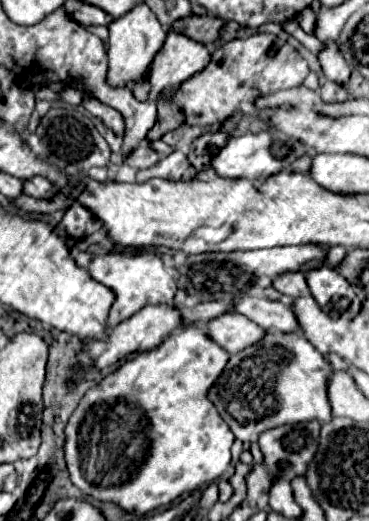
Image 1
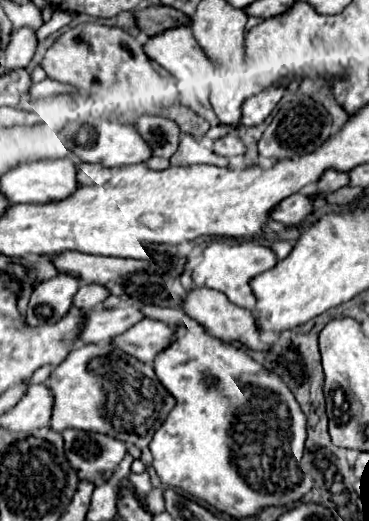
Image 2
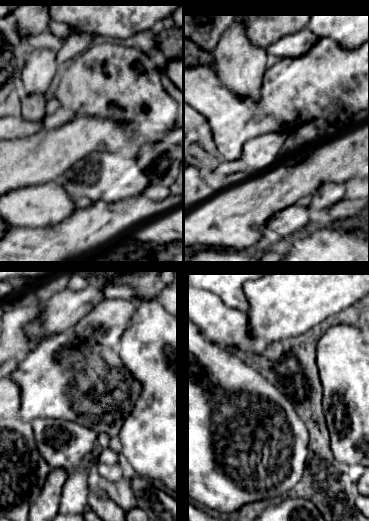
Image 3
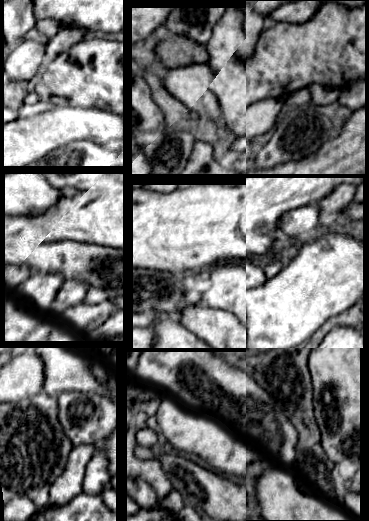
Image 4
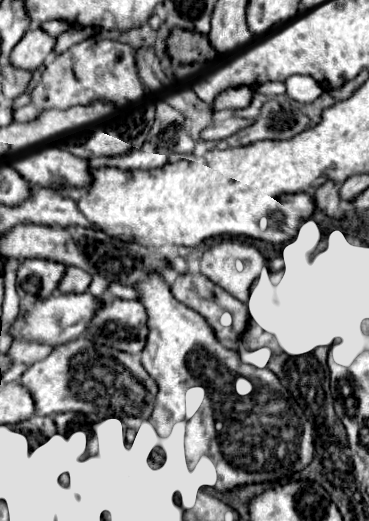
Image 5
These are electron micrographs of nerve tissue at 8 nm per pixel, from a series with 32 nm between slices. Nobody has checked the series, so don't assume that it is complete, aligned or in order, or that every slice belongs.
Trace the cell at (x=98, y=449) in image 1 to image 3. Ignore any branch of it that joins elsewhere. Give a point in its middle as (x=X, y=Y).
(x=218, y=432)

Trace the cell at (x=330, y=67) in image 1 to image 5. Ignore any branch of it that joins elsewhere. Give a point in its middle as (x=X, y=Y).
(x=30, y=54)

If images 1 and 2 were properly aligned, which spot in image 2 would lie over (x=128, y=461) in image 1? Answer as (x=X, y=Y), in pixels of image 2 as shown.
(x=255, y=470)

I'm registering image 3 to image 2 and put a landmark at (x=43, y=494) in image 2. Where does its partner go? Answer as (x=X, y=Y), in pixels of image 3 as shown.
(x=14, y=484)

